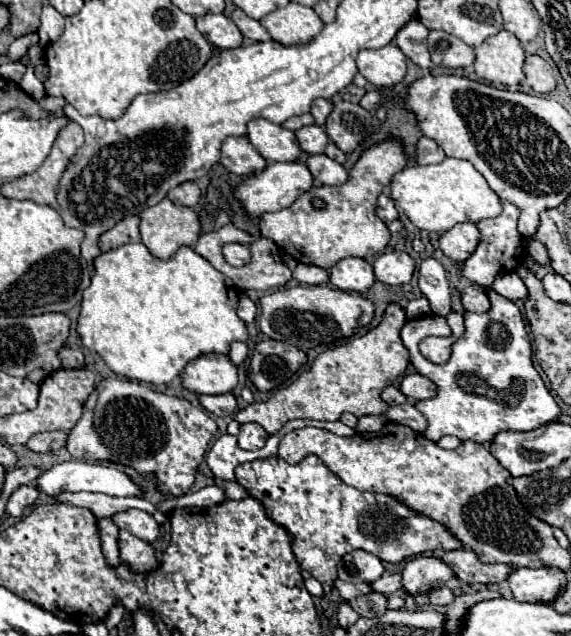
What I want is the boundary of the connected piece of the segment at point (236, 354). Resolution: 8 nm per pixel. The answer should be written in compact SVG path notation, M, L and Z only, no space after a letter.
M235 342L231 344L231 352L229 352L229 360L233 366L239 366L243 360L247 358L247 346L243 342Z

